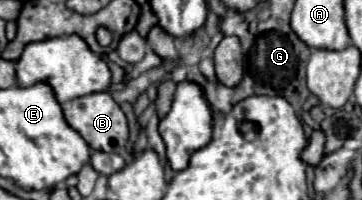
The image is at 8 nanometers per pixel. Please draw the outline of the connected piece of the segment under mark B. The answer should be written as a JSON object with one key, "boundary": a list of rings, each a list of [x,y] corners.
{"boundary":[[[97,92],[97,94],[87,94],[81,98],[69,100],[63,104],[63,112],[65,112],[65,120],[69,122],[69,126],[73,126],[93,150],[125,154],[125,144],[129,140],[127,118],[109,92]]]}

